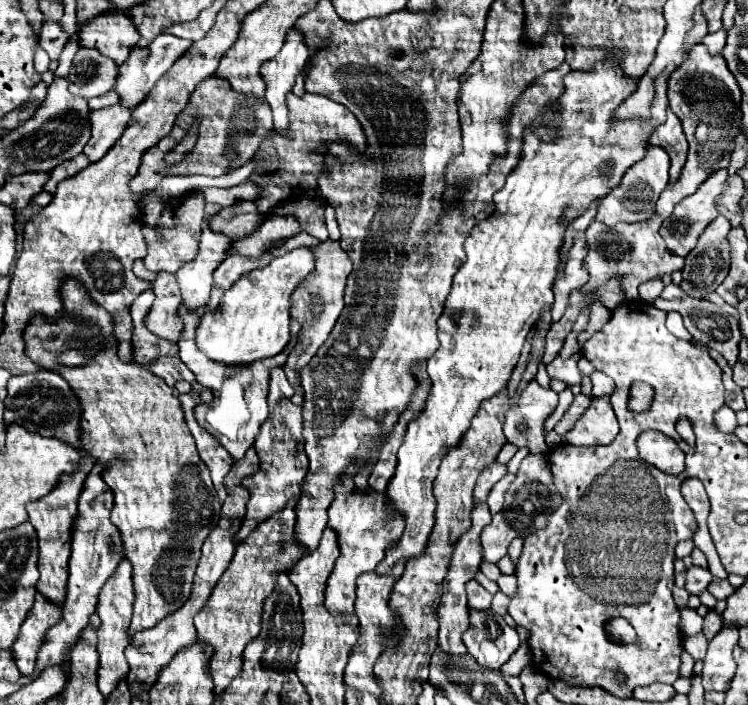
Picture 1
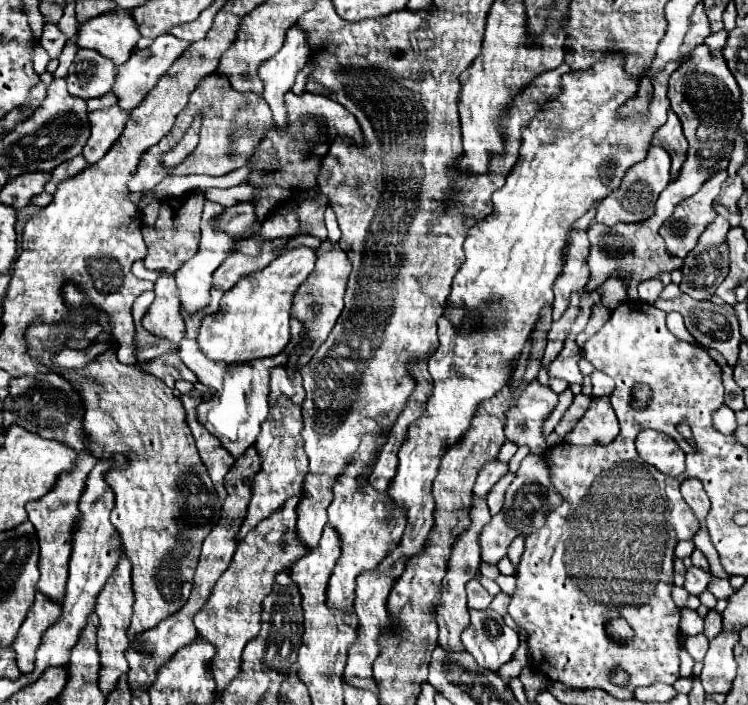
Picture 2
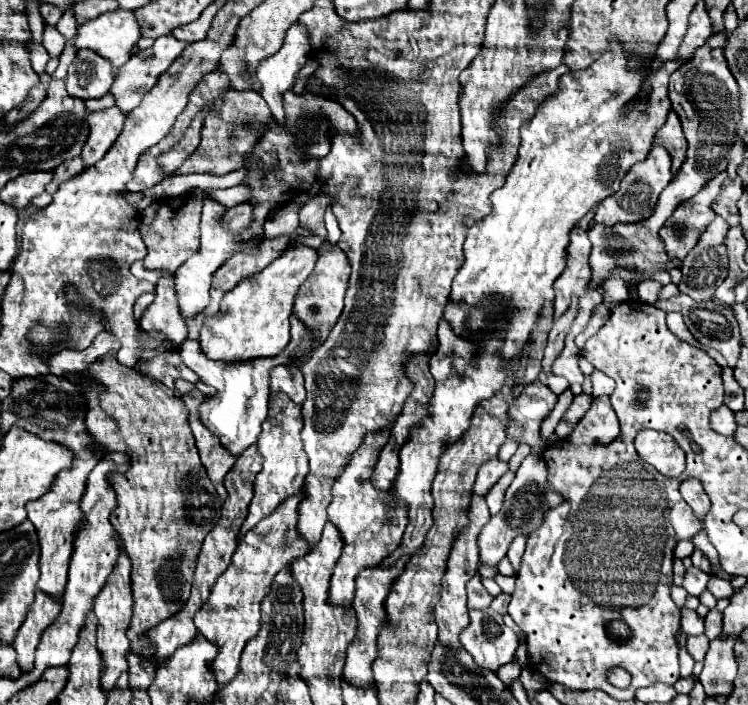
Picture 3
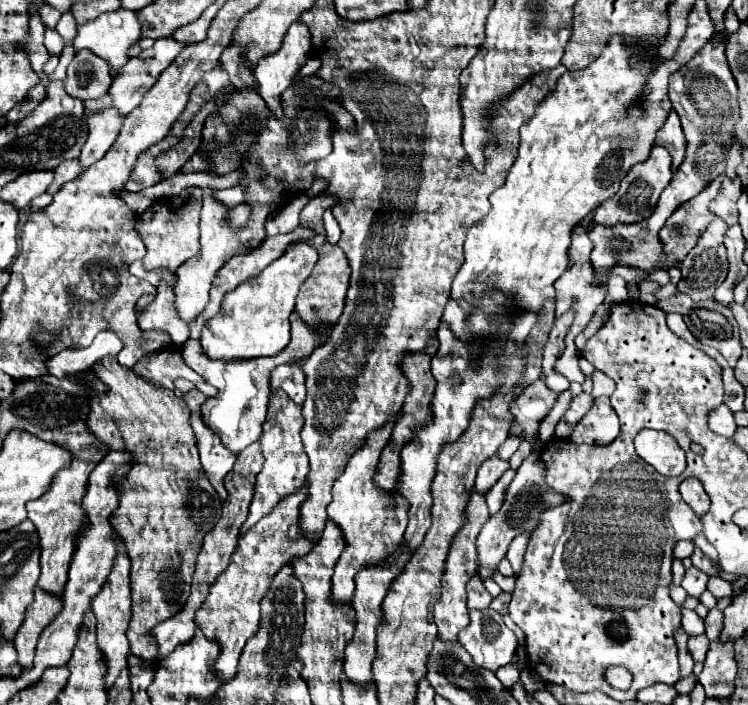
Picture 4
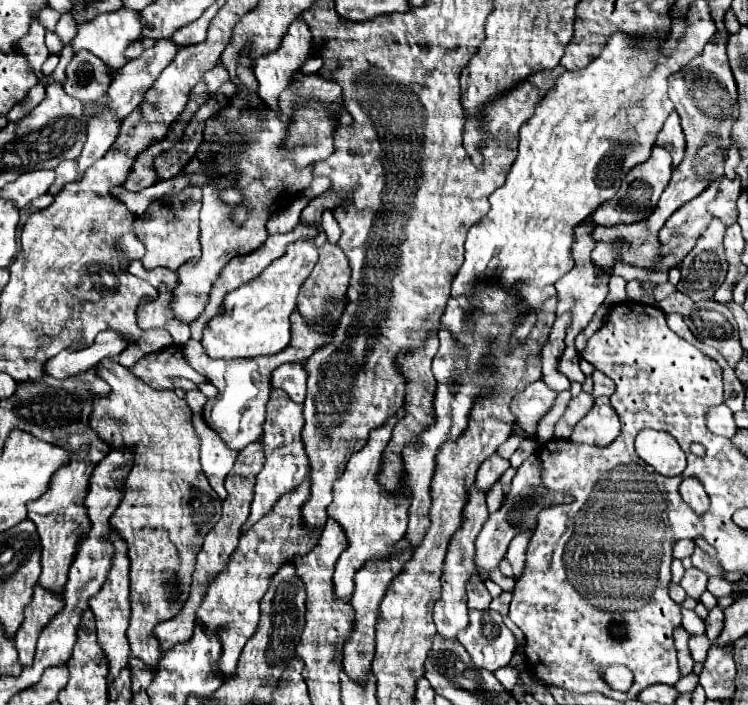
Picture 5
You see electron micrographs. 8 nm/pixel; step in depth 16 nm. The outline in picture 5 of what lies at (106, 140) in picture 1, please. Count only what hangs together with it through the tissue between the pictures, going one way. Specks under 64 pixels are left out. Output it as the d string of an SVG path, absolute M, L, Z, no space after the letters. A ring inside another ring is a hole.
M104 112L104 116L96 116L88 120L88 138L84 142L82 156L78 158L78 168L84 172L88 166L92 166L96 160L100 160L118 138L122 120L116 120L112 112Z

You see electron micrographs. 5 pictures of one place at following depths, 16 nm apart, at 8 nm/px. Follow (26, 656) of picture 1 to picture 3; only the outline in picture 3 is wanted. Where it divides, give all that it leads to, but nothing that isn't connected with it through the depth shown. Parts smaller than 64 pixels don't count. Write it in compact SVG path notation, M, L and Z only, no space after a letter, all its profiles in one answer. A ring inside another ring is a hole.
M36 590L36 598L26 612L26 620L20 626L20 630L12 642L18 652L18 664L24 672L28 668L32 668L34 652L40 642L40 636L42 636L44 628L48 628L48 624L52 624L52 620L56 620L56 616L60 614L60 608L62 608L62 602L58 598L52 598L40 590Z

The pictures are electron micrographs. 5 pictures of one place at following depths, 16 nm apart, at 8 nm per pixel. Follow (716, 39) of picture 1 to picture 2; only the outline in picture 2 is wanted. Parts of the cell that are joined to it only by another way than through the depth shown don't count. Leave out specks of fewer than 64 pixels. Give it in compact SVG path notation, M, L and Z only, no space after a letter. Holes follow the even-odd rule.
M720 30L720 32L716 32L716 34L710 34L710 36L704 40L704 44L706 44L710 50L722 50L724 44L726 44L726 36L728 36L728 32L726 32L726 30Z

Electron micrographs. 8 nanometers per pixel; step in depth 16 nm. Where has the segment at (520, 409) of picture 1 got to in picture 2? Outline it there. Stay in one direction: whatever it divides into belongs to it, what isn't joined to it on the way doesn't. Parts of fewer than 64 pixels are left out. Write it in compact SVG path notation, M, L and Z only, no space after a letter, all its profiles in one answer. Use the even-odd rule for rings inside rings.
M538 380L530 382L508 410L506 438L518 446L530 446L532 454L542 454L548 448L542 436L542 422L554 410L556 402L558 394L548 386L542 386Z

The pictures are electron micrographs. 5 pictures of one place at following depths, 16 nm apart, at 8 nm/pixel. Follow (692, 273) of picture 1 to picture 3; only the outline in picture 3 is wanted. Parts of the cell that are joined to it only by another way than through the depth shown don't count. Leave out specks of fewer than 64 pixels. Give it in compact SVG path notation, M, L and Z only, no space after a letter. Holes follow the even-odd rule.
M716 216L712 224L706 228L706 232L700 236L698 244L690 250L690 254L682 260L682 280L678 284L678 290L682 294L688 294L692 300L712 300L714 290L724 282L728 274L728 256L724 248L724 236L728 232L728 224Z

